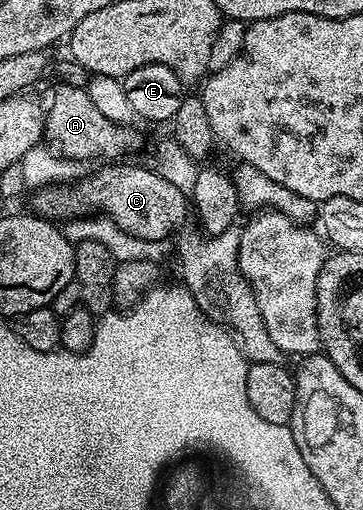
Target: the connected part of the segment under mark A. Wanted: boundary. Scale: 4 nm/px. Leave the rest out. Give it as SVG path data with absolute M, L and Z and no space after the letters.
M55 85L54 95L50 98L50 106L45 107L44 117L46 129L44 138L63 158L83 160L82 158L106 158L102 160L122 160L125 154L138 150L142 146L142 138L130 124L113 122L103 116L92 104L89 89L81 86Z

